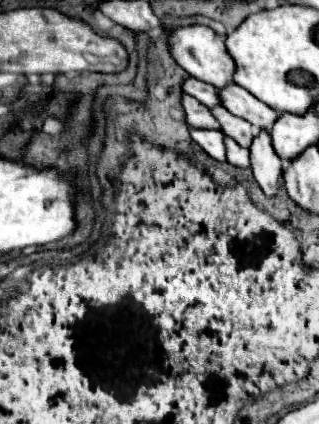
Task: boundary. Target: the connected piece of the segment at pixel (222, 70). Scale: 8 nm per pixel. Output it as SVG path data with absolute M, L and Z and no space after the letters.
M186 26L186 28L178 28L176 32L172 32L170 36L170 52L174 56L174 60L178 60L178 64L194 78L216 86L218 90L226 88L228 84L234 82L234 72L236 72L236 62L232 60L232 56L226 50L224 40L218 38L218 34L208 28L208 26Z

